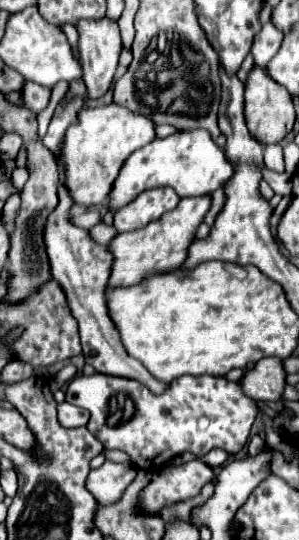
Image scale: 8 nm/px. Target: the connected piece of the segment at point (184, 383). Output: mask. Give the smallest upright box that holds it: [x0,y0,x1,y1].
[66,374,258,470]

